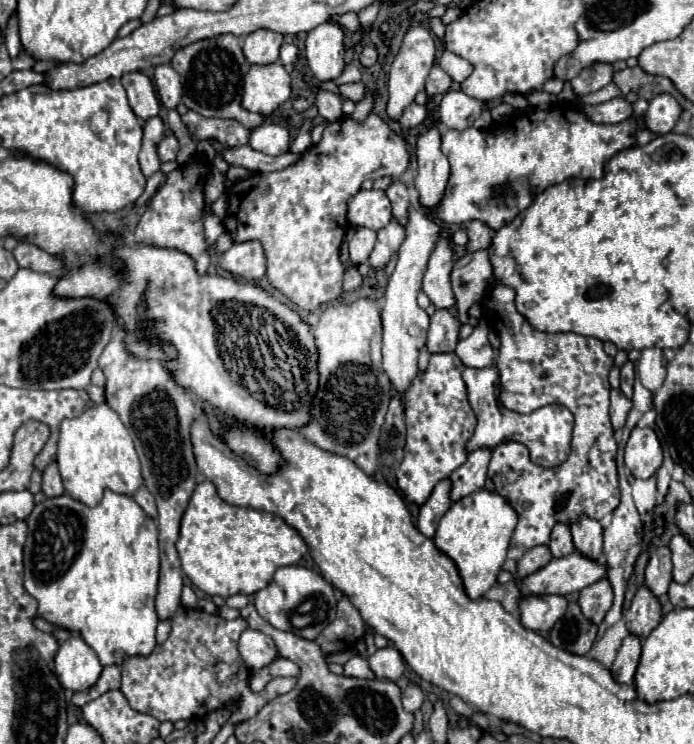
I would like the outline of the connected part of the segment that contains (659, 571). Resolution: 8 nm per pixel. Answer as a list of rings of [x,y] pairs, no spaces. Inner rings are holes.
[[[668,546],[656,548],[656,552],[648,560],[644,578],[646,578],[646,586],[656,596],[662,596],[668,592],[668,586],[672,582],[672,560],[670,560]]]

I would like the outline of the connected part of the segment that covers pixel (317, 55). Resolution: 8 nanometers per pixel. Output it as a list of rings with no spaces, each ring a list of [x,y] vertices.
[[[324,22],[306,36],[304,56],[320,82],[334,80],[344,70],[344,28],[336,22]]]

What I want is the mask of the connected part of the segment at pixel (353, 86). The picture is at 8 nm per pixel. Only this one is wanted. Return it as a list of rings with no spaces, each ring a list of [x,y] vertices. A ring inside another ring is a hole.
[[[362,82],[343,84],[339,89],[343,96],[356,103],[363,98],[365,85]]]

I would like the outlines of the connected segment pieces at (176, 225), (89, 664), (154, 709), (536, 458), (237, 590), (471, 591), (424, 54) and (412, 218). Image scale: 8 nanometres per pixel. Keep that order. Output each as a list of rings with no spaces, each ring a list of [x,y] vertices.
[[[194,154],[194,158],[190,162],[172,170],[166,176],[166,182],[158,188],[158,192],[148,202],[146,212],[142,214],[142,218],[136,226],[136,232],[134,232],[136,244],[176,248],[176,250],[190,254],[196,260],[196,270],[200,274],[206,274],[206,270],[210,266],[208,244],[206,244],[204,226],[202,226],[204,182],[210,174],[210,168],[212,168],[212,162],[208,158],[204,158],[204,154]]]
[[[70,636],[60,644],[56,654],[56,674],[64,688],[72,692],[86,690],[96,684],[100,672],[102,664],[96,652],[80,636]]]
[[[178,610],[172,618],[172,632],[164,644],[156,646],[148,656],[128,656],[122,662],[122,694],[136,712],[150,714],[160,722],[192,720],[192,716],[202,716],[236,700],[238,710],[232,714],[230,722],[240,724],[254,718],[276,694],[290,692],[296,678],[274,678],[262,692],[252,692],[248,688],[250,670],[242,662],[237,647],[238,638],[246,628],[248,624],[244,618],[224,620],[204,610]]]
[[[496,366],[466,368],[464,370],[464,382],[468,388],[468,400],[474,408],[476,418],[478,418],[478,426],[476,426],[472,440],[468,442],[468,450],[494,448],[502,442],[516,440],[516,442],[522,442],[528,446],[532,462],[536,462],[540,466],[546,466],[546,468],[560,466],[568,458],[574,416],[566,406],[558,406],[558,404],[542,406],[530,414],[516,414],[516,412],[500,406],[500,400],[498,400],[500,376],[498,376]]]
[[[204,480],[196,486],[188,508],[180,520],[180,538],[176,542],[176,550],[180,554],[182,562],[182,572],[192,580],[196,588],[206,592],[208,596],[222,596],[230,598],[232,594],[256,594],[268,582],[272,580],[272,574],[280,566],[290,566],[296,564],[304,552],[308,550],[300,534],[290,528],[282,518],[268,514],[268,512],[258,512],[254,508],[238,508],[232,504],[226,504],[218,492],[216,486],[210,480]]]
[[[484,488],[478,490],[476,494],[462,498],[460,502],[454,502],[450,510],[442,516],[434,536],[434,544],[456,562],[460,576],[464,580],[466,594],[472,600],[482,598],[496,584],[498,572],[502,570],[502,564],[506,560],[506,552],[516,522],[518,522],[518,514],[508,504],[508,500]]]
[[[414,26],[414,28],[408,28],[408,32],[404,34],[404,40],[402,40],[402,46],[400,46],[400,52],[396,54],[392,66],[390,66],[390,76],[388,76],[388,90],[390,90],[390,100],[388,100],[388,116],[392,120],[398,120],[402,110],[406,106],[410,106],[414,102],[414,96],[424,90],[424,82],[428,78],[428,72],[434,64],[434,54],[436,54],[436,46],[434,46],[434,40],[428,32],[428,28],[424,26]]]
[[[408,208],[408,222],[406,222],[406,238],[398,250],[398,264],[394,274],[390,276],[384,306],[382,306],[382,324],[384,324],[384,372],[388,374],[392,386],[402,392],[410,386],[412,378],[418,374],[418,350],[426,344],[426,332],[430,326],[428,314],[416,304],[416,296],[422,288],[422,276],[426,272],[428,258],[438,240],[438,224],[428,220],[422,210]]]

